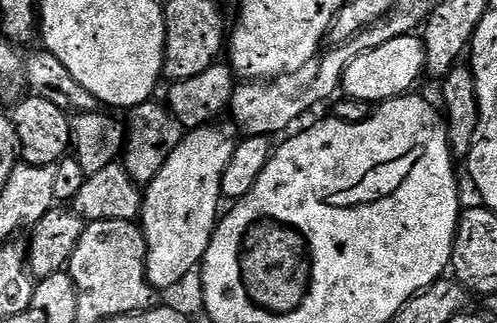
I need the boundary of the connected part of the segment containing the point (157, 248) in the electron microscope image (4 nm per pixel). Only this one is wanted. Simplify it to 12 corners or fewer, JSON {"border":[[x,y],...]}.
{"border":[[187,130],[145,184],[146,276],[159,292],[206,256],[236,143]]}

